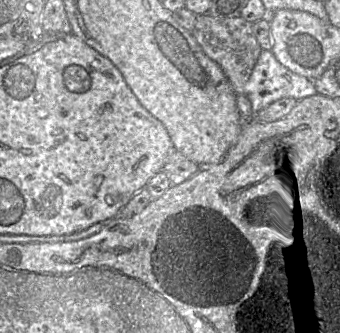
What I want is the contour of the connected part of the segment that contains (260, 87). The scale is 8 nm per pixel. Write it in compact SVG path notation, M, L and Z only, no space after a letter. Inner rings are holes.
M262 49L244 86L253 114L282 98L302 98L316 94L314 81L293 73L270 50Z

